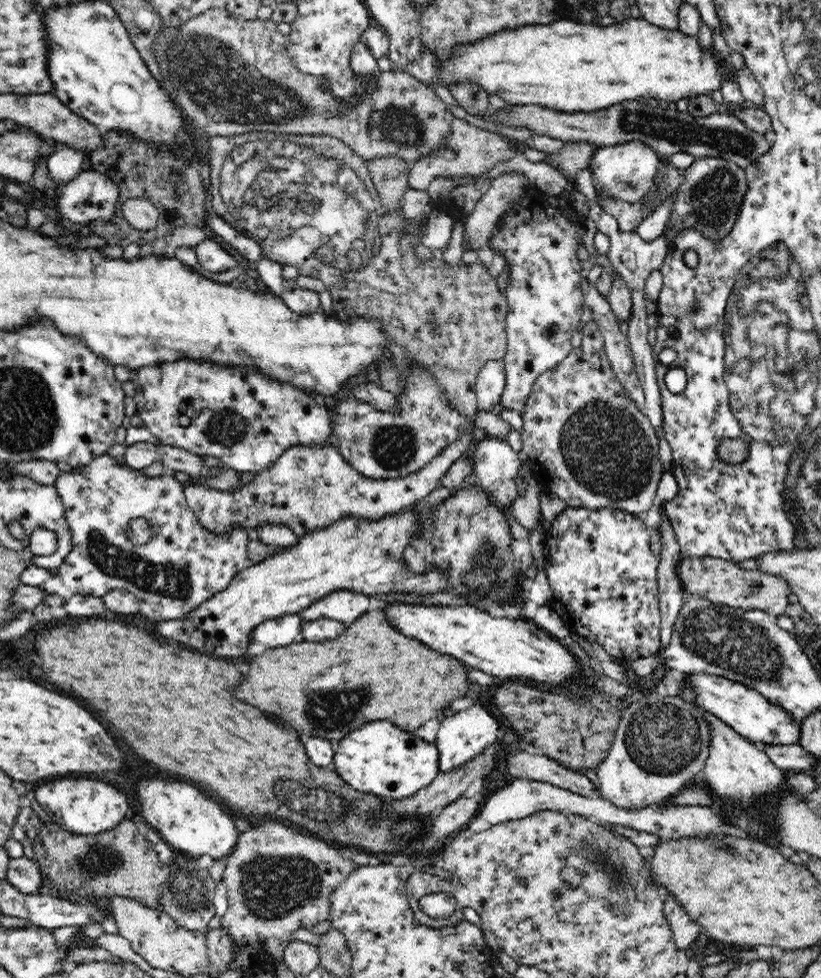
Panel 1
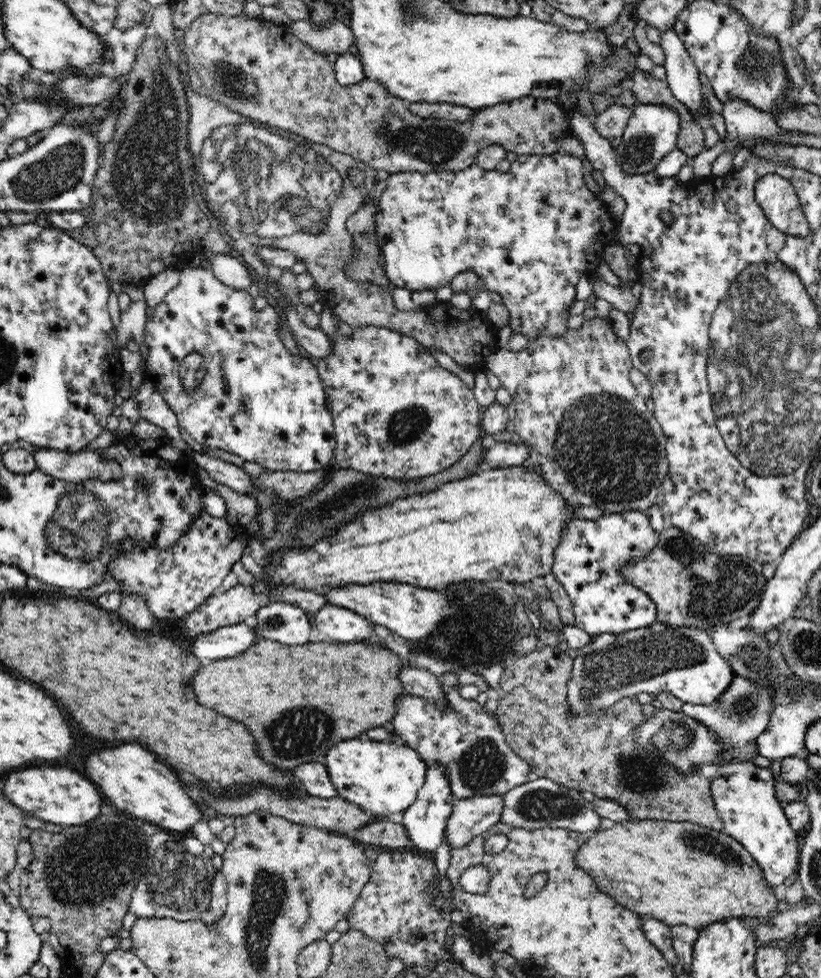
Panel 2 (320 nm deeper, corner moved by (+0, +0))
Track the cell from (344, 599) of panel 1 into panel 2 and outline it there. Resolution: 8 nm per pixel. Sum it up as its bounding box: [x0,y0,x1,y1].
[250,602,310,646]

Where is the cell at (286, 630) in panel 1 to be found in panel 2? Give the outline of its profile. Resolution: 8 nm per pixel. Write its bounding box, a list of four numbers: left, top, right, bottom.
[190,621,258,661]

